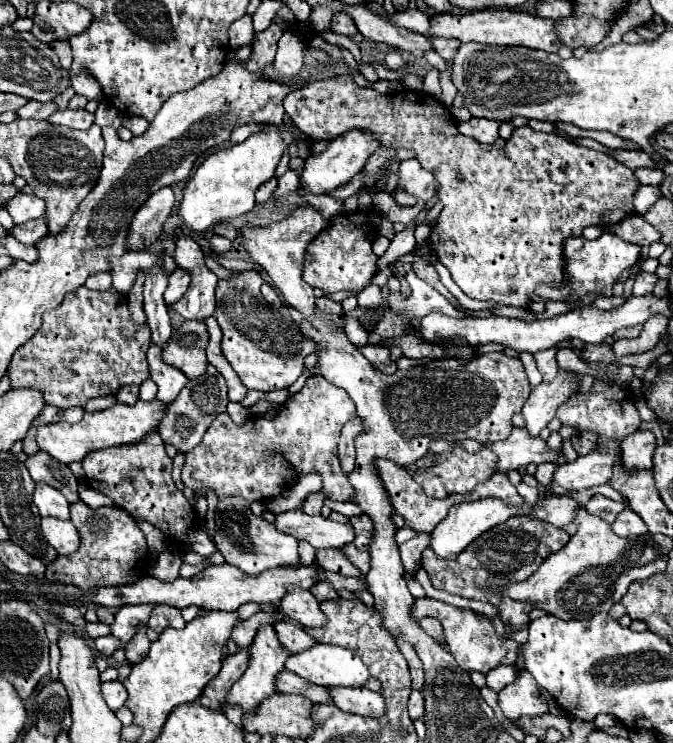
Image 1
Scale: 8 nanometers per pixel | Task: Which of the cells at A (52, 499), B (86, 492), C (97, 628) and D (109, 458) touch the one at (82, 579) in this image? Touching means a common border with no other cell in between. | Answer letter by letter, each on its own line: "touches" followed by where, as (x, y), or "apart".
A: touches (69, 511)
B: touches (94, 507)
C: apart
D: touches (125, 510)

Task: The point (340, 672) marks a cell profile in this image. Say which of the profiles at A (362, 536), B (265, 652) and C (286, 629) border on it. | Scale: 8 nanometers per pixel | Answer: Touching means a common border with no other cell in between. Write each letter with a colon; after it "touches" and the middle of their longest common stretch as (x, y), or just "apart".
A: apart
B: touches (285, 660)
C: touches (303, 650)

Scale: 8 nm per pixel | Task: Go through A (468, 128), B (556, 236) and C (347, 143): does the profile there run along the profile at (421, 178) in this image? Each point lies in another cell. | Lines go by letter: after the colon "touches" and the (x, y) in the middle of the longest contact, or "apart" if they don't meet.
A: apart
B: touches (432, 172)
C: apart

